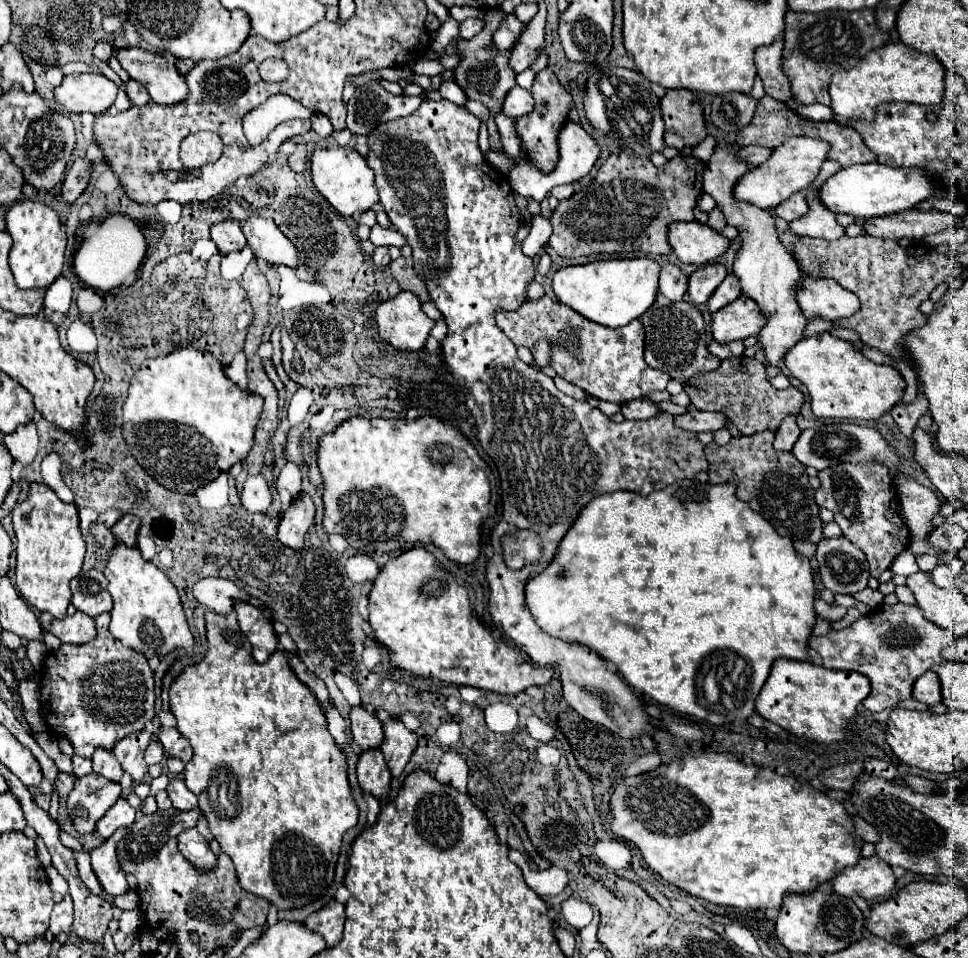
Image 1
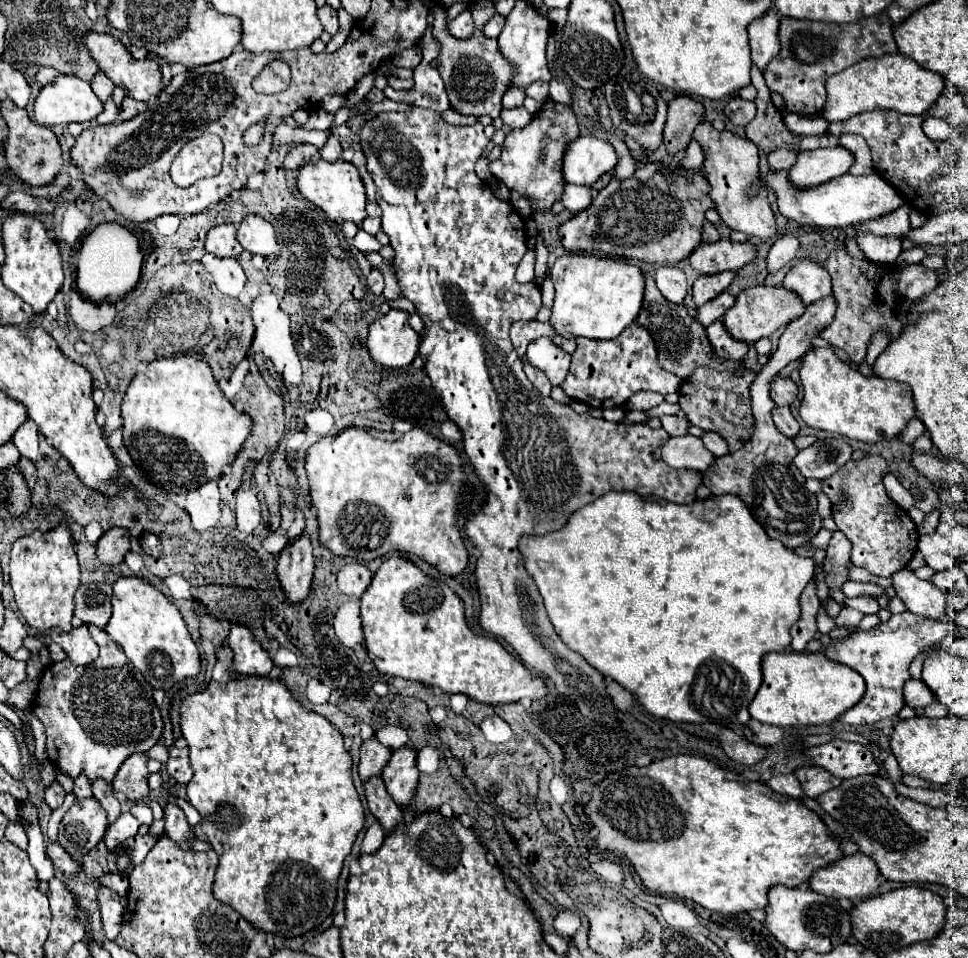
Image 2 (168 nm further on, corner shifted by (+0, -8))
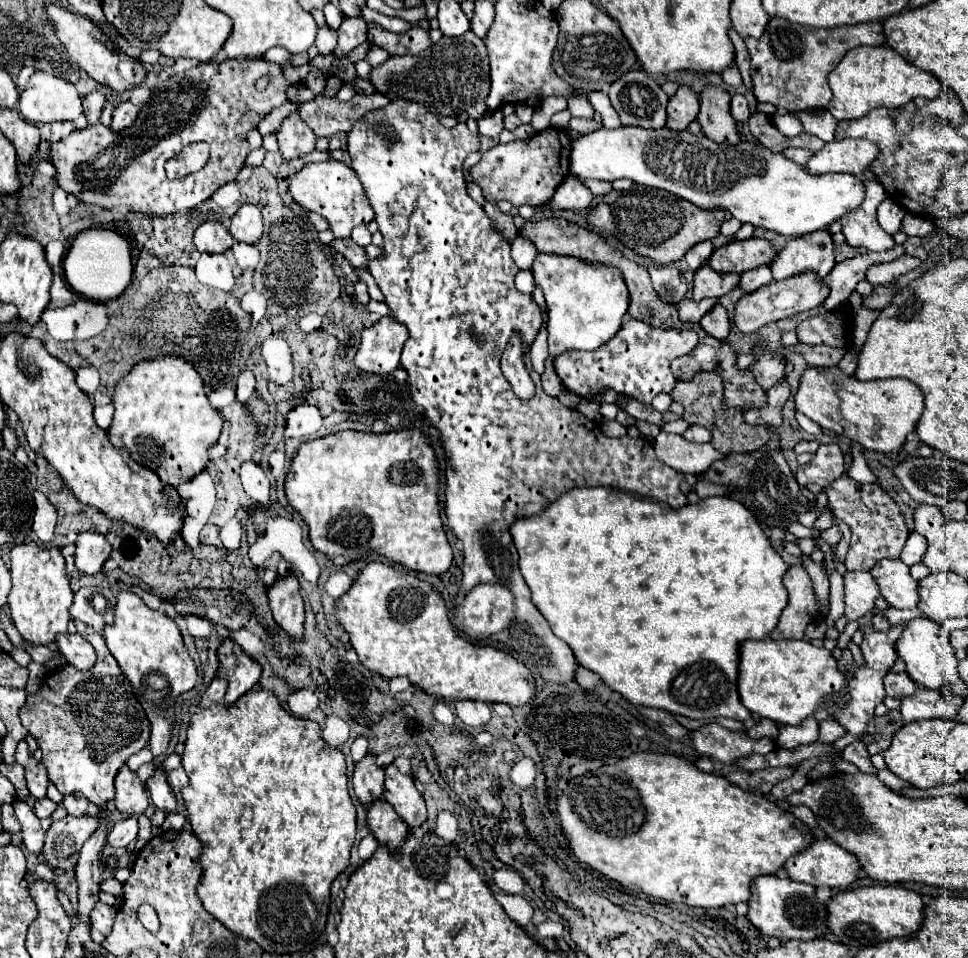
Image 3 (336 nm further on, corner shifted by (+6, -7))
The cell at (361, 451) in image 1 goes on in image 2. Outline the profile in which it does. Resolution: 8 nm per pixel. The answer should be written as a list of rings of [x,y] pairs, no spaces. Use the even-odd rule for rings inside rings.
[[[347,427],[339,435],[323,437],[307,449],[305,471],[319,523],[319,541],[331,553],[363,563],[387,553],[413,553],[445,575],[459,575],[467,567],[467,551],[461,533],[455,531],[455,505],[463,487],[463,469],[453,445],[417,427],[403,435]]]

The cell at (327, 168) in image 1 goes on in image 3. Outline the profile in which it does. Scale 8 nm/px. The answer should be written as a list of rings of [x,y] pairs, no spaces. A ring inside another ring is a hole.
[[[329,160],[319,164],[305,164],[289,178],[289,192],[299,206],[327,218],[331,232],[337,238],[347,238],[355,226],[369,224],[373,220],[373,208],[369,206],[369,200],[355,170],[345,166],[343,162]]]

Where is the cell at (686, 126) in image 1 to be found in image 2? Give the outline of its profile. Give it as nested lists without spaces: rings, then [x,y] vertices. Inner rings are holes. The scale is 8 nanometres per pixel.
[[[677,95],[669,103],[669,115],[665,123],[663,143],[669,155],[679,157],[685,153],[689,141],[693,139],[693,129],[699,121],[703,121],[703,105],[701,101],[695,101],[687,95]]]

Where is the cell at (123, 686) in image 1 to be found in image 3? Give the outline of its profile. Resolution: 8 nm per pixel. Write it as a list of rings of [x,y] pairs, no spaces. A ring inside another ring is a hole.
[[[75,620],[75,626],[77,626],[77,632],[95,648],[95,652],[97,652],[95,666],[89,670],[71,670],[71,674],[67,672],[69,670],[67,666],[53,670],[53,674],[49,672],[43,686],[35,694],[27,696],[27,702],[19,710],[19,718],[21,718],[23,726],[37,740],[39,748],[43,752],[41,762],[45,764],[49,780],[57,786],[57,790],[61,794],[79,792],[93,804],[103,806],[107,800],[111,800],[115,796],[113,778],[119,772],[119,768],[127,762],[129,756],[137,754],[139,750],[143,750],[149,744],[151,726],[149,726],[149,718],[145,716],[145,710],[141,708],[141,704],[131,688],[131,682],[125,678],[117,660],[111,656],[103,636],[97,634],[91,626],[87,626],[83,622]]]

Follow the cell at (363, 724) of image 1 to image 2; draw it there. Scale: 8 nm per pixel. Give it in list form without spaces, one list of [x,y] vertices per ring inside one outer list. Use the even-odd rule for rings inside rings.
[[[375,737],[369,741],[363,741],[361,745],[361,763],[359,763],[359,777],[365,783],[369,777],[381,775],[381,769],[387,765],[391,757],[391,751],[381,745]]]

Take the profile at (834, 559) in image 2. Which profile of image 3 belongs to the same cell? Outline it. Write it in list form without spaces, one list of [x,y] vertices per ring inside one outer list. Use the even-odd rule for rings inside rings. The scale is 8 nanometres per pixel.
[[[833,524],[829,530],[823,530],[823,532],[821,532],[821,540],[827,542],[829,546],[837,546],[837,544],[841,542],[841,538],[843,538],[843,534],[841,534],[839,526],[835,526],[835,524]]]

